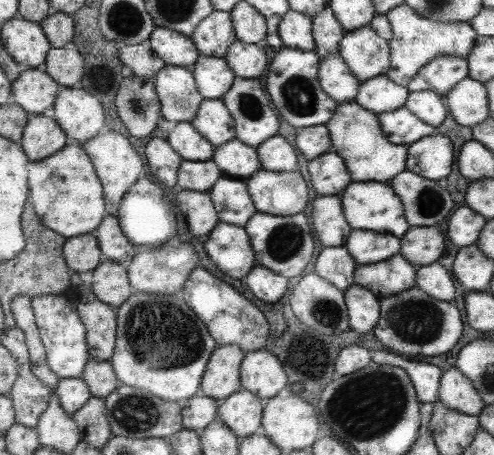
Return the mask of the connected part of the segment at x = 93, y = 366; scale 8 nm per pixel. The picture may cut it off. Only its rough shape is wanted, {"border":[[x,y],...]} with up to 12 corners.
{"border":[[89,359],[80,378],[95,398],[119,385],[108,361]]}

